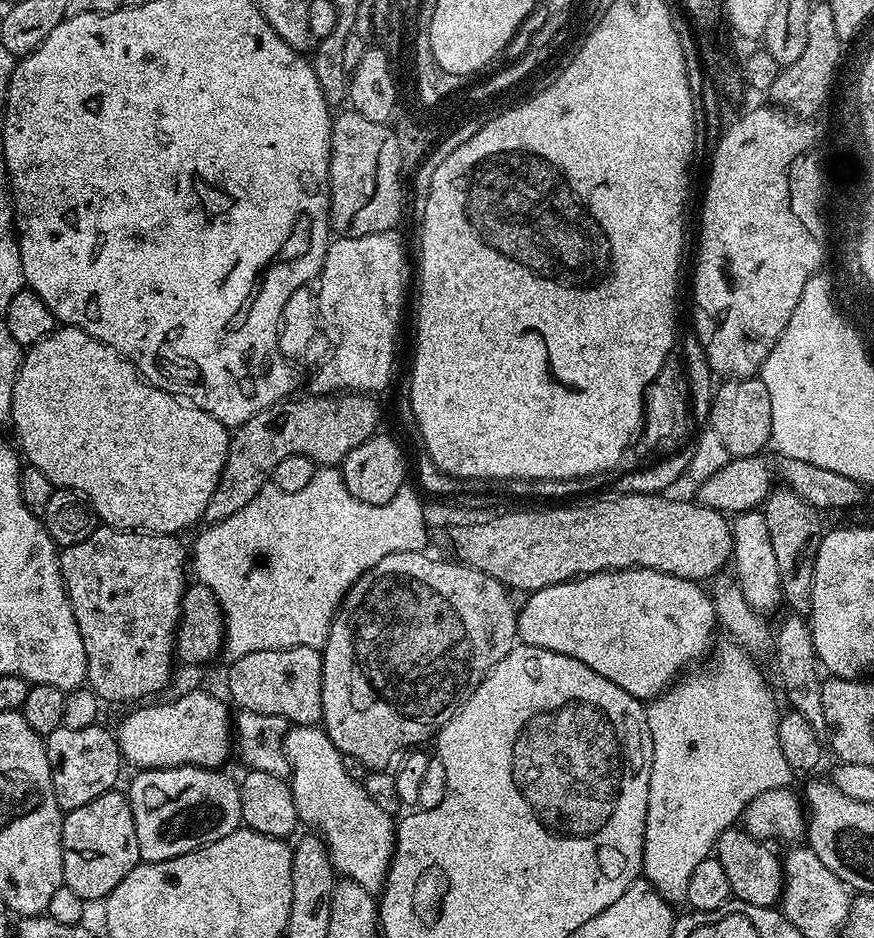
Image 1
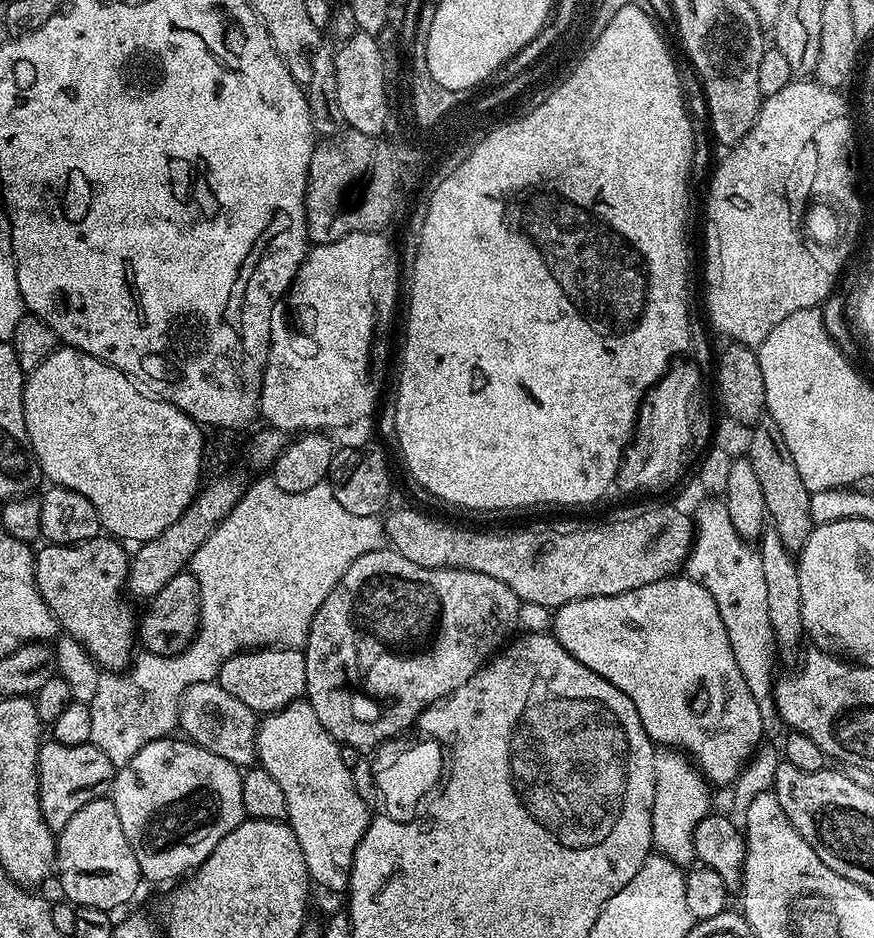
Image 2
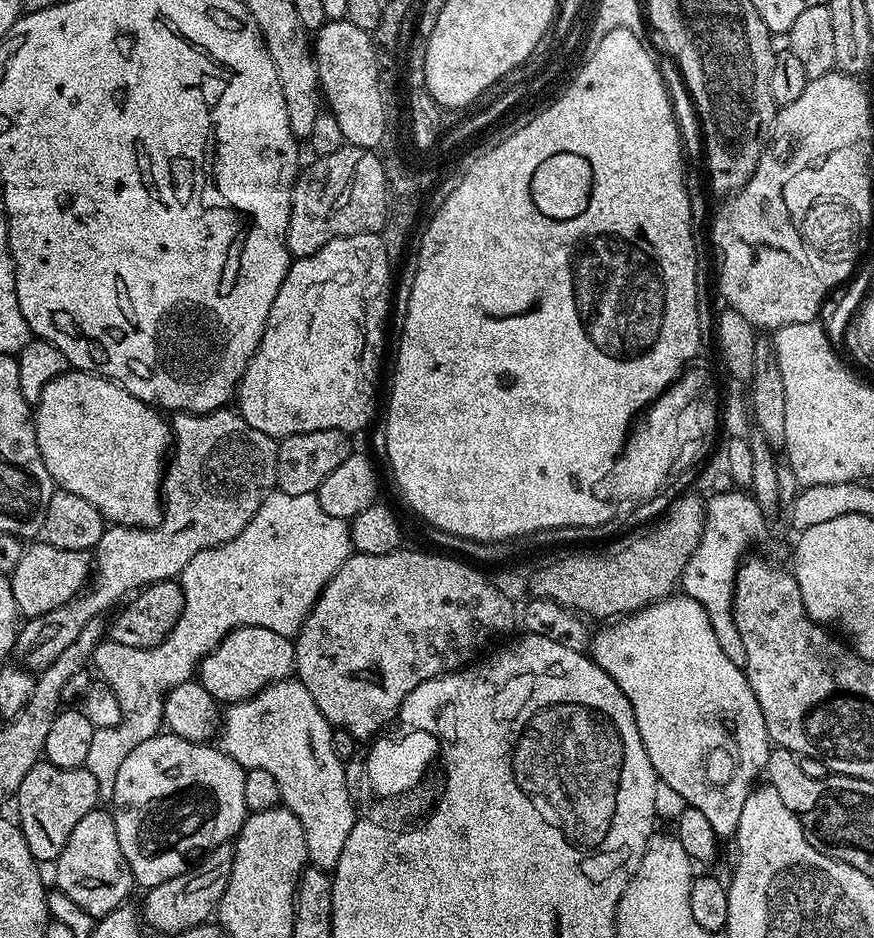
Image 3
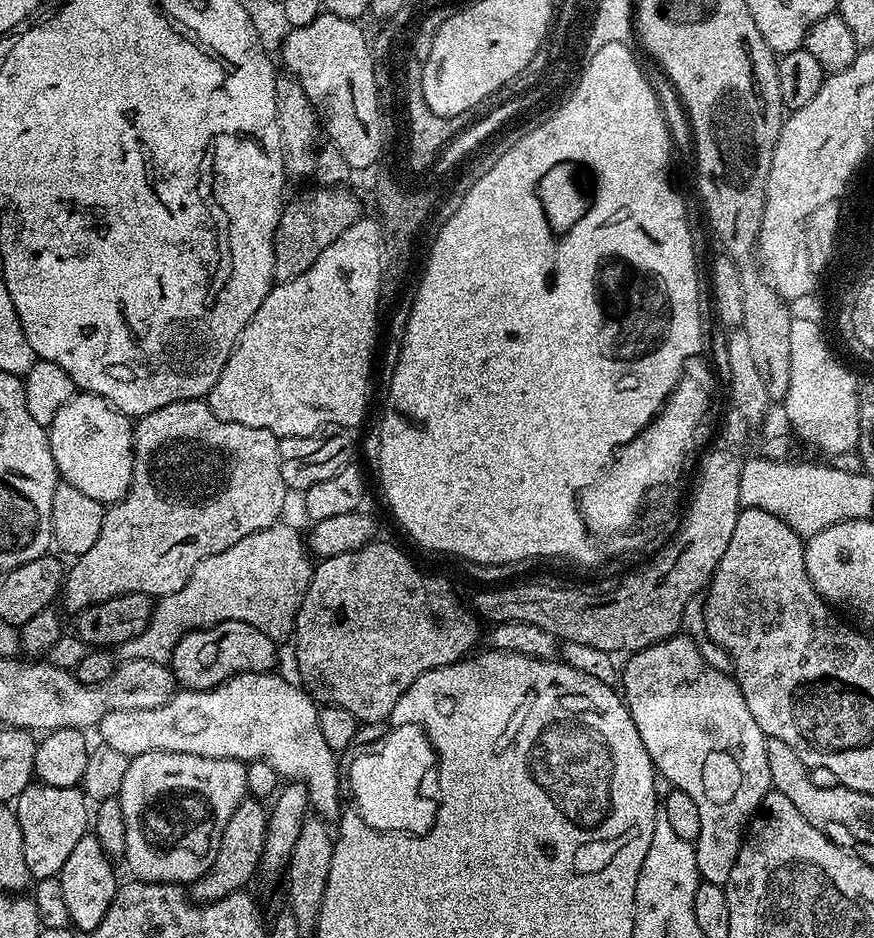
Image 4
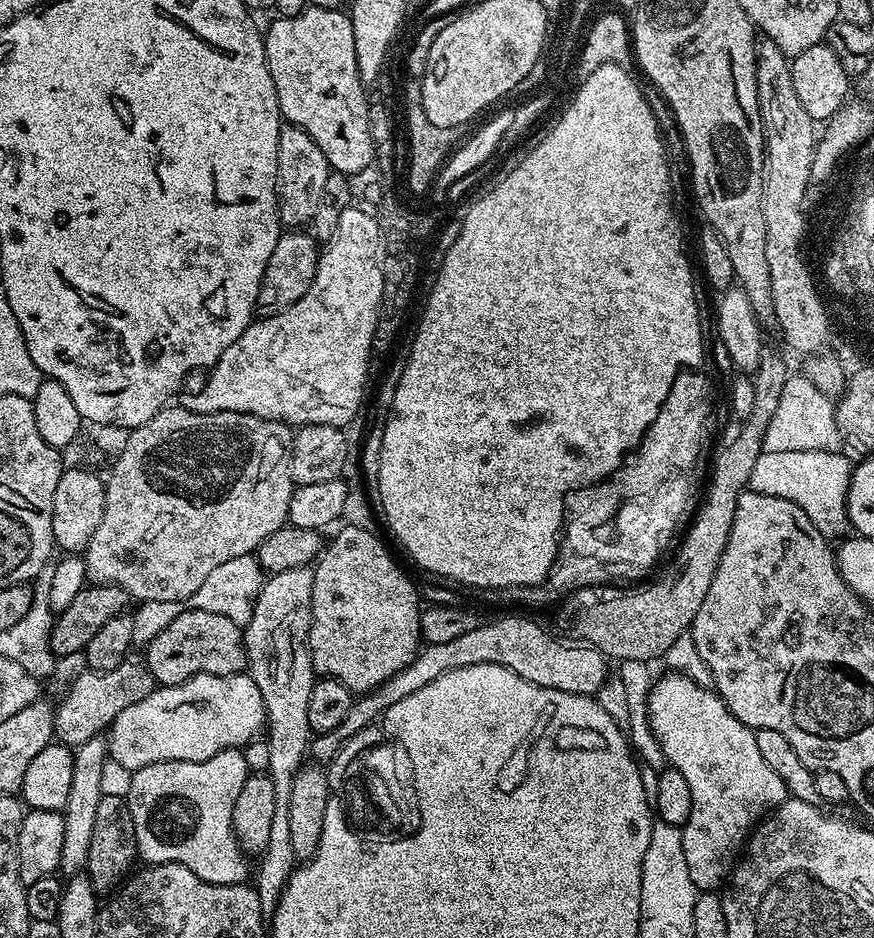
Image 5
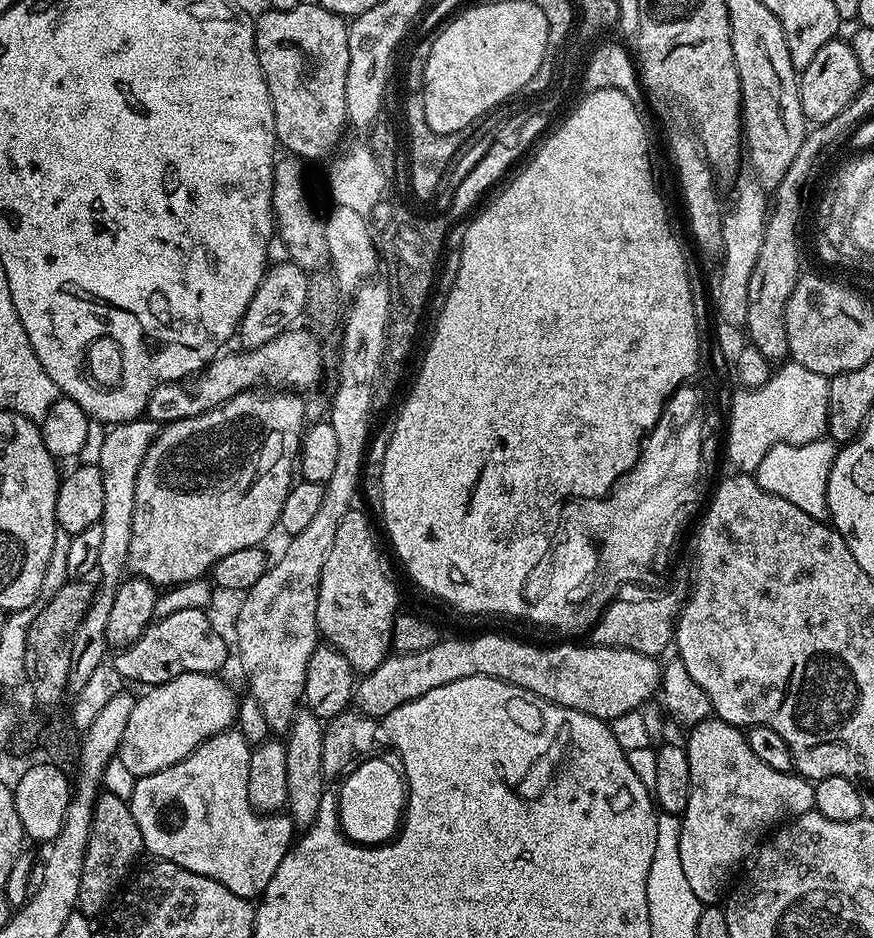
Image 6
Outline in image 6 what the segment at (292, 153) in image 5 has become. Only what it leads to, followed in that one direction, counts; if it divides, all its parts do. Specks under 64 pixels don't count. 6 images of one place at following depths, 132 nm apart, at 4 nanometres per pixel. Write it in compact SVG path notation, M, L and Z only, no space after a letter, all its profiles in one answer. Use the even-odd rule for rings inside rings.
M284 154L276 161L272 179L272 215L278 229L278 240L288 251L287 259L298 265L303 272L310 273L329 263L326 246L325 217L316 213L316 204L308 193L308 176L304 173L305 161L299 156Z

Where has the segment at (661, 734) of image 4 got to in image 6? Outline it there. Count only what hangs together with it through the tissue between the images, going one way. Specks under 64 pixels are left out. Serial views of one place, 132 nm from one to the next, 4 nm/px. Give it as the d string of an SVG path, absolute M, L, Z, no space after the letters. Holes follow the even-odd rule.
M709 718L700 724L691 725L689 732L692 733L686 739L686 747L690 762L690 794L680 825L682 870L701 905L712 906L725 895L726 889L733 883L732 875L736 867L757 851L765 834L771 833L792 817L815 809L816 790L813 781L792 772L779 772L774 770L774 766L762 762L762 758L750 750L745 733L737 725L728 724L719 718Z

